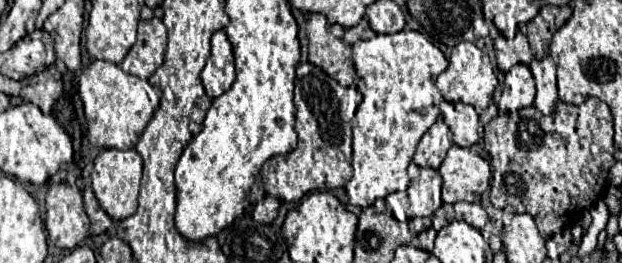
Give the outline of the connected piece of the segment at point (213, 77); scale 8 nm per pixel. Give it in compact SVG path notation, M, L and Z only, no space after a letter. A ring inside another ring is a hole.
M217 31L211 37L211 57L201 73L201 81L209 97L219 97L235 81L233 51L225 31Z

